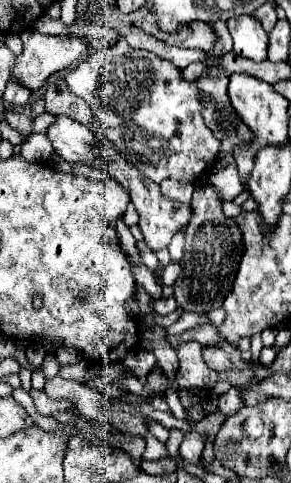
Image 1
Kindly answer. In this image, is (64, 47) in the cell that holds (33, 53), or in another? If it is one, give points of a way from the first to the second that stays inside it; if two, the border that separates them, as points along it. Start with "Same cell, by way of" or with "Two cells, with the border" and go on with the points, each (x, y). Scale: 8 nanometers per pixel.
Same cell, by way of (48, 52)

